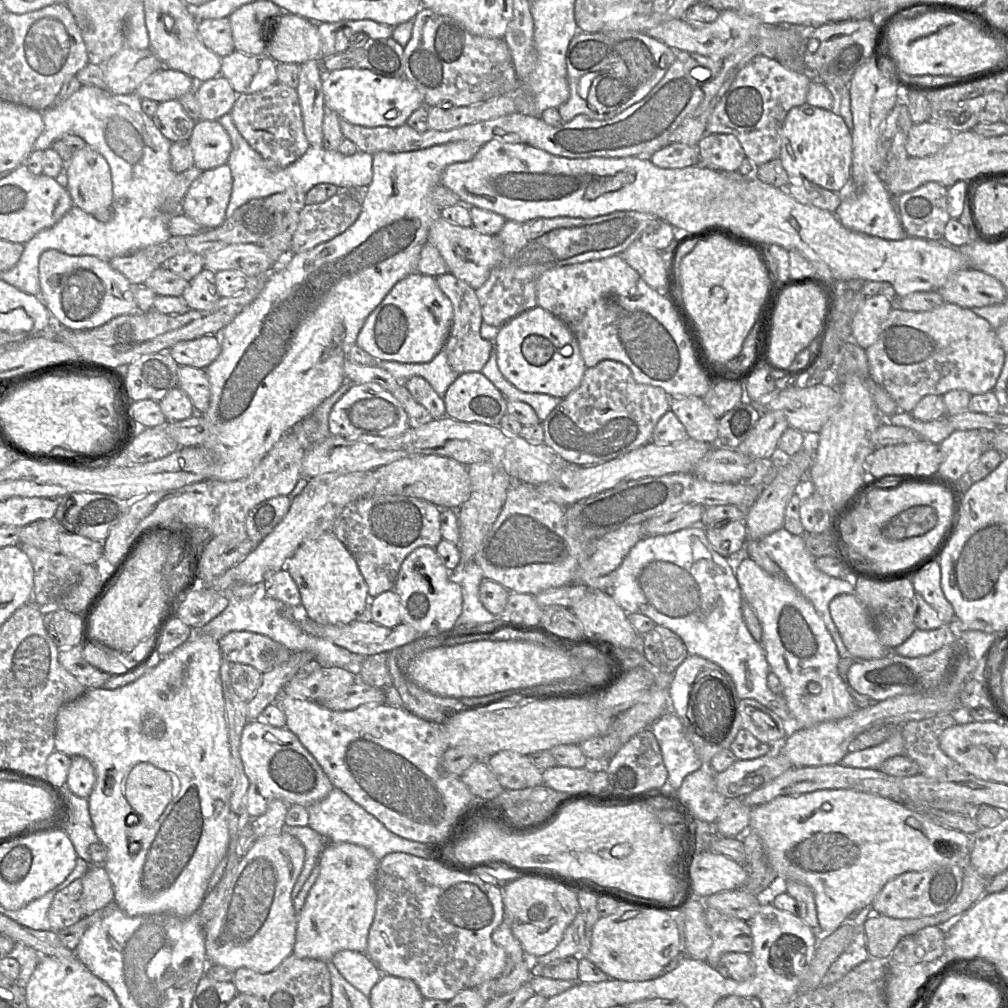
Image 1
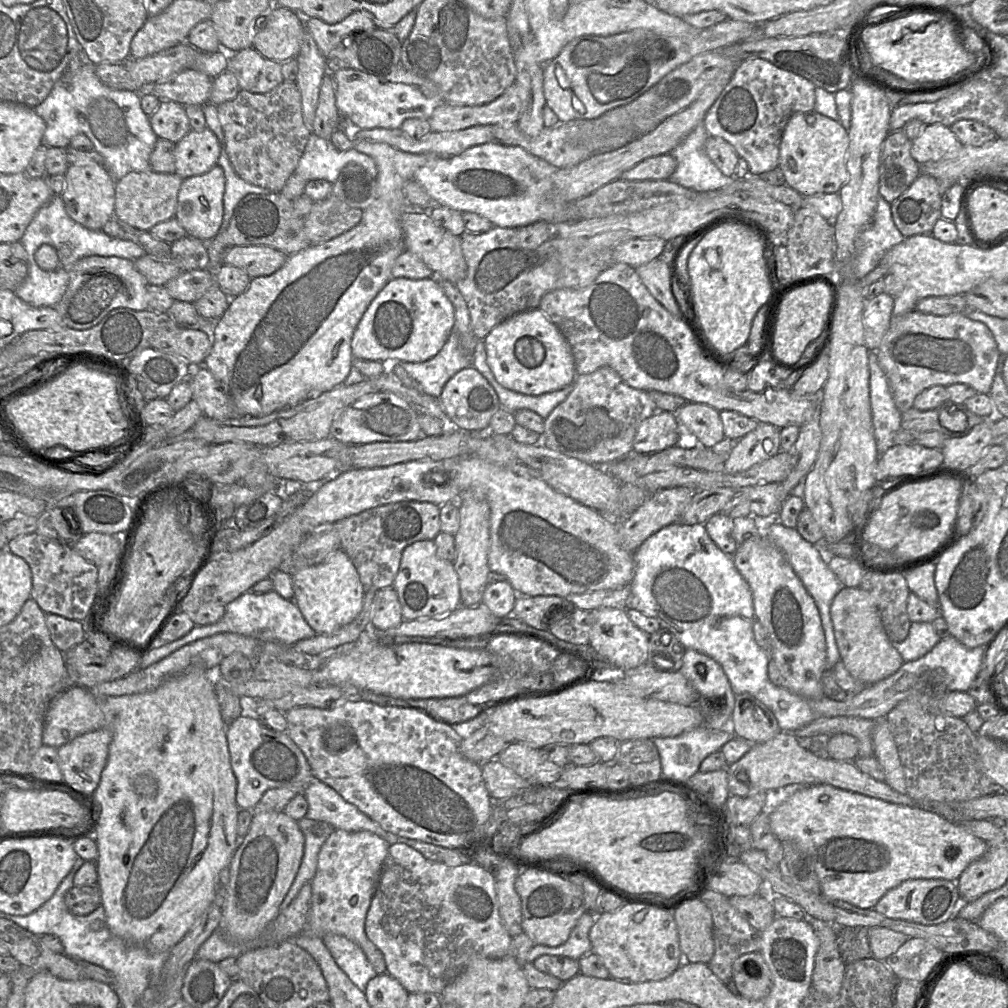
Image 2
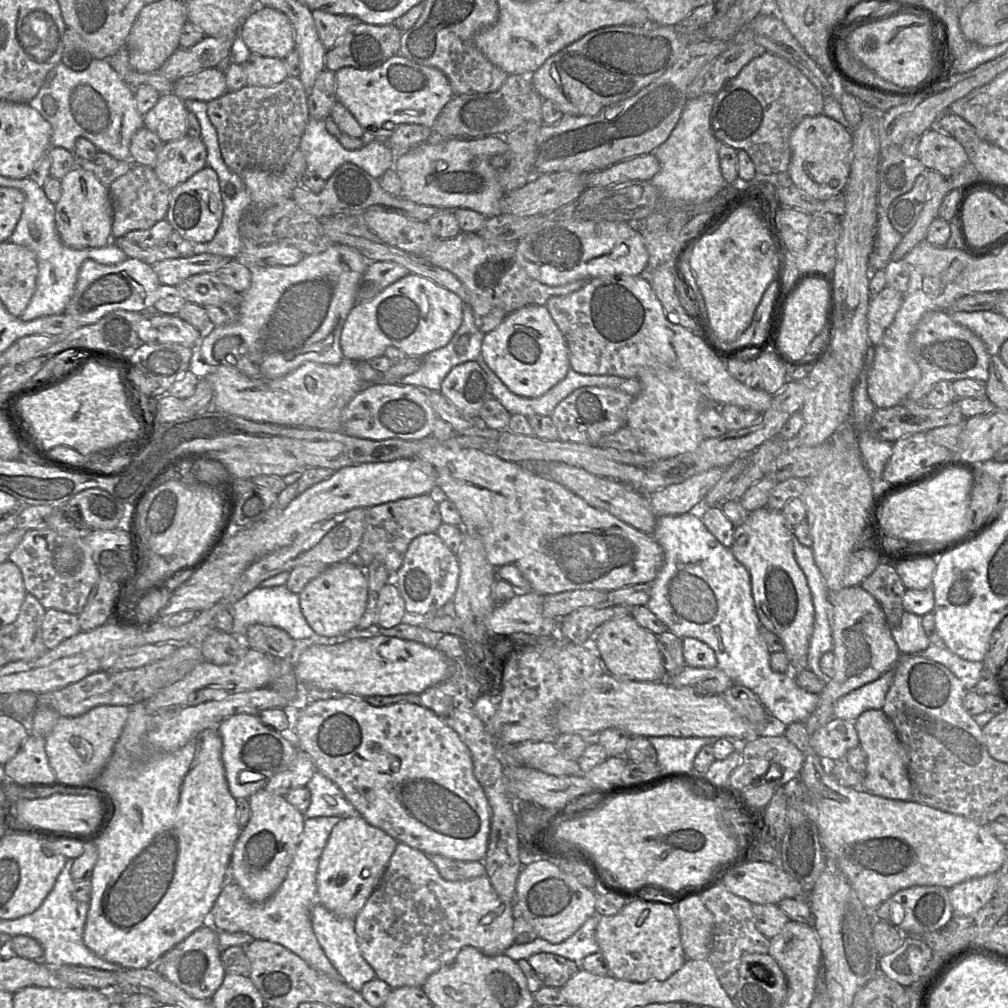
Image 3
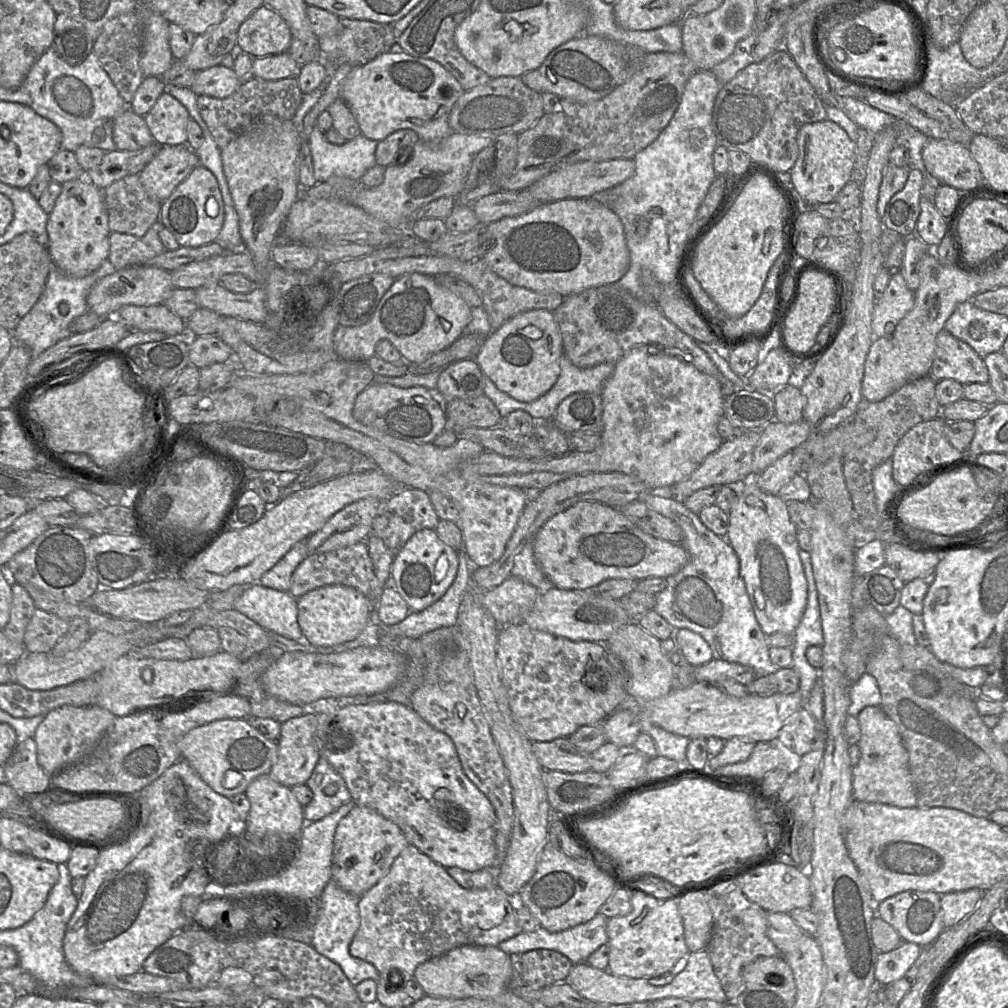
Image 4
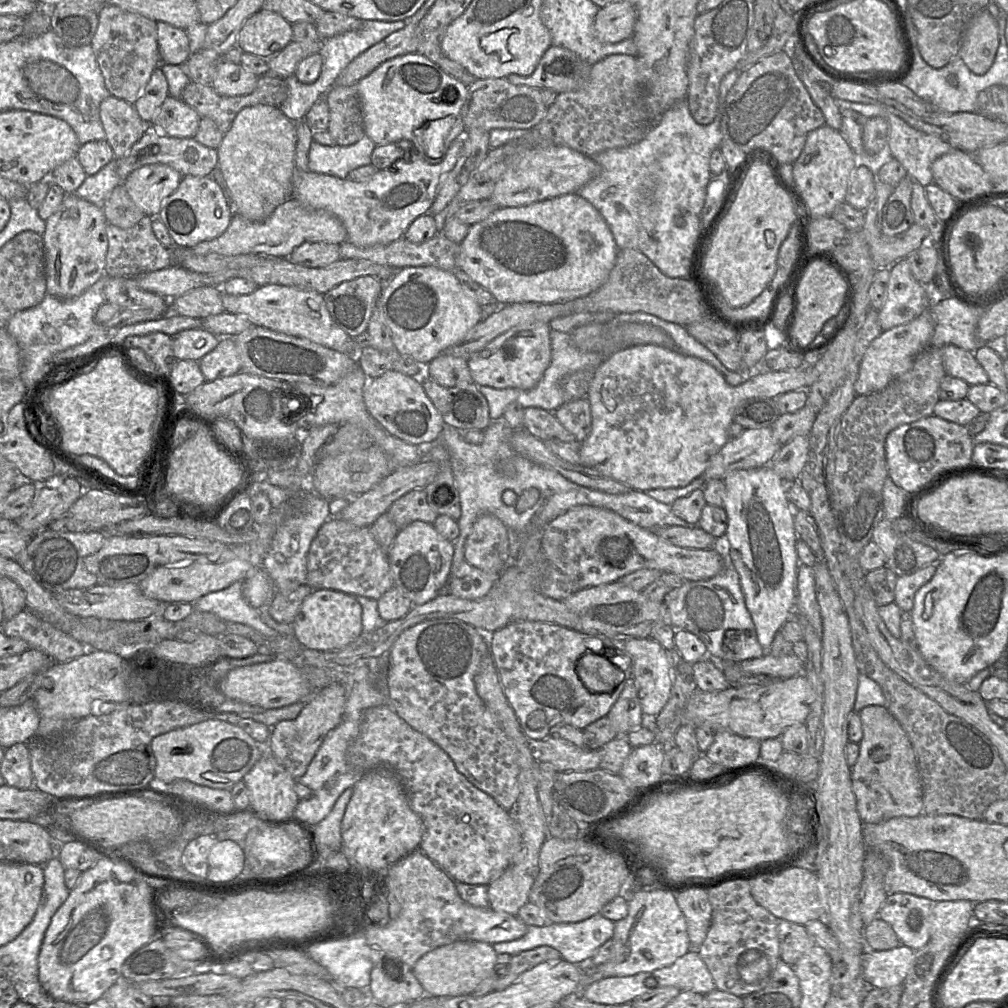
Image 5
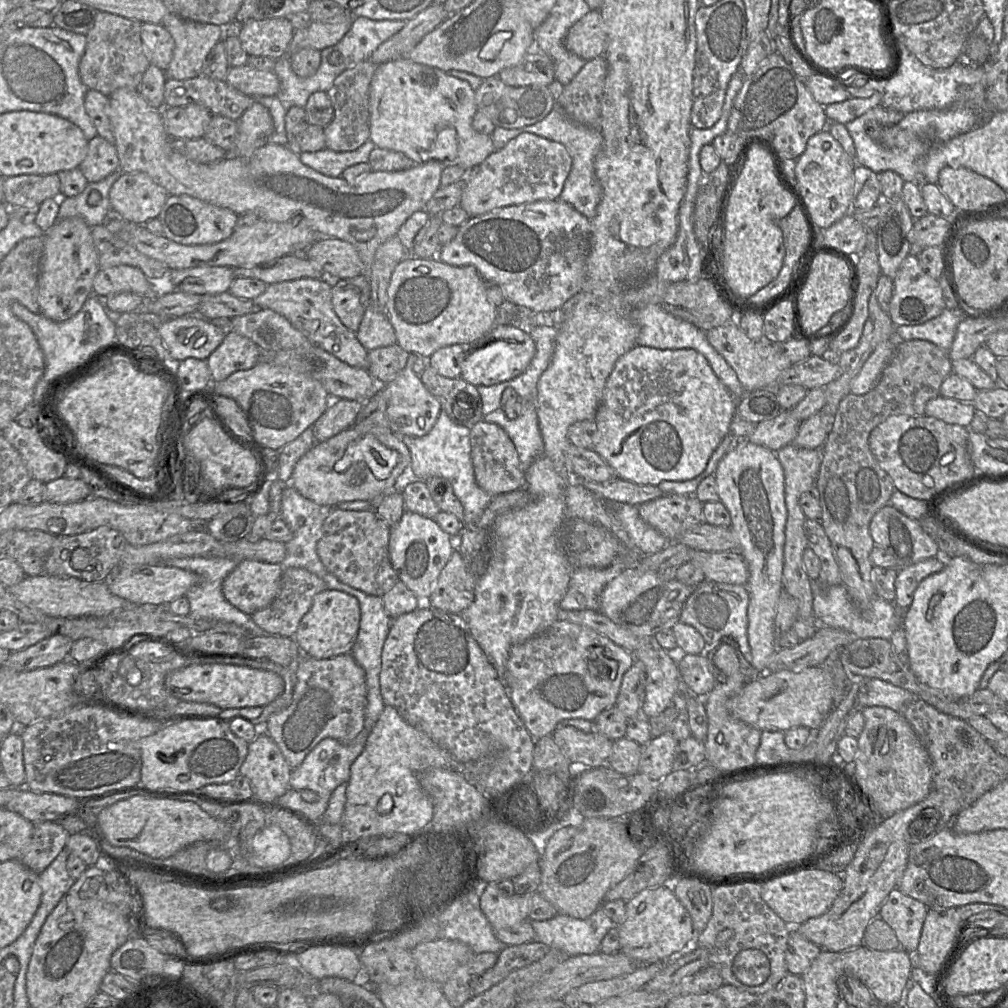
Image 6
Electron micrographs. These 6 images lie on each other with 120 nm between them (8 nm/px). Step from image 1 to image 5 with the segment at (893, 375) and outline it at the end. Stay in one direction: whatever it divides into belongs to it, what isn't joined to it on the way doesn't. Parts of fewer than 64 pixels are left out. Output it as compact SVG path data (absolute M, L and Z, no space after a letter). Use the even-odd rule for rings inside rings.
M949 344L942 347L942 359L947 375L960 378L969 385L990 383L974 352Z

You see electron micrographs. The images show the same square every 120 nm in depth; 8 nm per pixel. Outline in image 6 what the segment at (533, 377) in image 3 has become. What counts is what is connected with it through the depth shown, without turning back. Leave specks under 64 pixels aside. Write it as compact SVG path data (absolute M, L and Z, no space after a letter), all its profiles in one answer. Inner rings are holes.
M496 324L488 334L465 347L460 377L475 387L509 381L527 369L535 351L535 343L528 332L516 325Z

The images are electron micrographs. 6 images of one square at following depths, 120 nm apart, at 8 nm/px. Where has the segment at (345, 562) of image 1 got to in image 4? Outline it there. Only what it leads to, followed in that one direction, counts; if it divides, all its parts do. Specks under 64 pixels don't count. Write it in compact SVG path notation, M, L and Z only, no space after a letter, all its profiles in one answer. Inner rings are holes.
M331 584L315 588L297 598L298 623L314 646L334 646L355 639L370 621L370 598L356 588Z

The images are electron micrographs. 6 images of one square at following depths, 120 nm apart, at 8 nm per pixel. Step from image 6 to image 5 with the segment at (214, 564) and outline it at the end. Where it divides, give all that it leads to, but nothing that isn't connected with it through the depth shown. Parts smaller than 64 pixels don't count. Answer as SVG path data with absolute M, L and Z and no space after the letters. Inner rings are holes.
M237 581L223 590L199 598L194 603L195 610L213 613L226 622L245 624L267 637L279 635L264 623L261 610L247 603L243 596L243 582Z

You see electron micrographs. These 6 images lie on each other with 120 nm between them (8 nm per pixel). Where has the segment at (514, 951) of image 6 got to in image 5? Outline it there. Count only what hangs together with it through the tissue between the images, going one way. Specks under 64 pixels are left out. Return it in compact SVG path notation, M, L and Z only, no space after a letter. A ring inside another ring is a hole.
M539 946L522 951L511 957L509 970L495 982L495 990L500 991L510 986L522 973L549 960L560 960L561 954L551 946Z

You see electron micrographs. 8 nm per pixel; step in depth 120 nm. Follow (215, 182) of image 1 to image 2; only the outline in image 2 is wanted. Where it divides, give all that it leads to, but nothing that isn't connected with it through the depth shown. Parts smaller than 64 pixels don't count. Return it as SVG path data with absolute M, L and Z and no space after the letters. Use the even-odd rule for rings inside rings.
M216 165L205 174L184 179L178 193L175 217L188 236L210 242L219 232L223 220L225 192L224 170Z

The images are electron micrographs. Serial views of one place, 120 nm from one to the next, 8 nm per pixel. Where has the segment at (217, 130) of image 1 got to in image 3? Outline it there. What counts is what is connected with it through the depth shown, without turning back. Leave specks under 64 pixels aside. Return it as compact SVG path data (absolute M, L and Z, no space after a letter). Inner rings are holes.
M185 135L163 144L153 170L173 189L206 166L207 149L201 138Z

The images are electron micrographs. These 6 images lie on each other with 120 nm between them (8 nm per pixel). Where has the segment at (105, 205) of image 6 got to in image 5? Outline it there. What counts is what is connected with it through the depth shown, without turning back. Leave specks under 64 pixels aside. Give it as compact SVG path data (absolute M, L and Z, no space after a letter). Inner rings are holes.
M113 160L98 173L87 176L73 194L103 208L112 190L120 183L122 183L122 180L117 172L116 160Z

